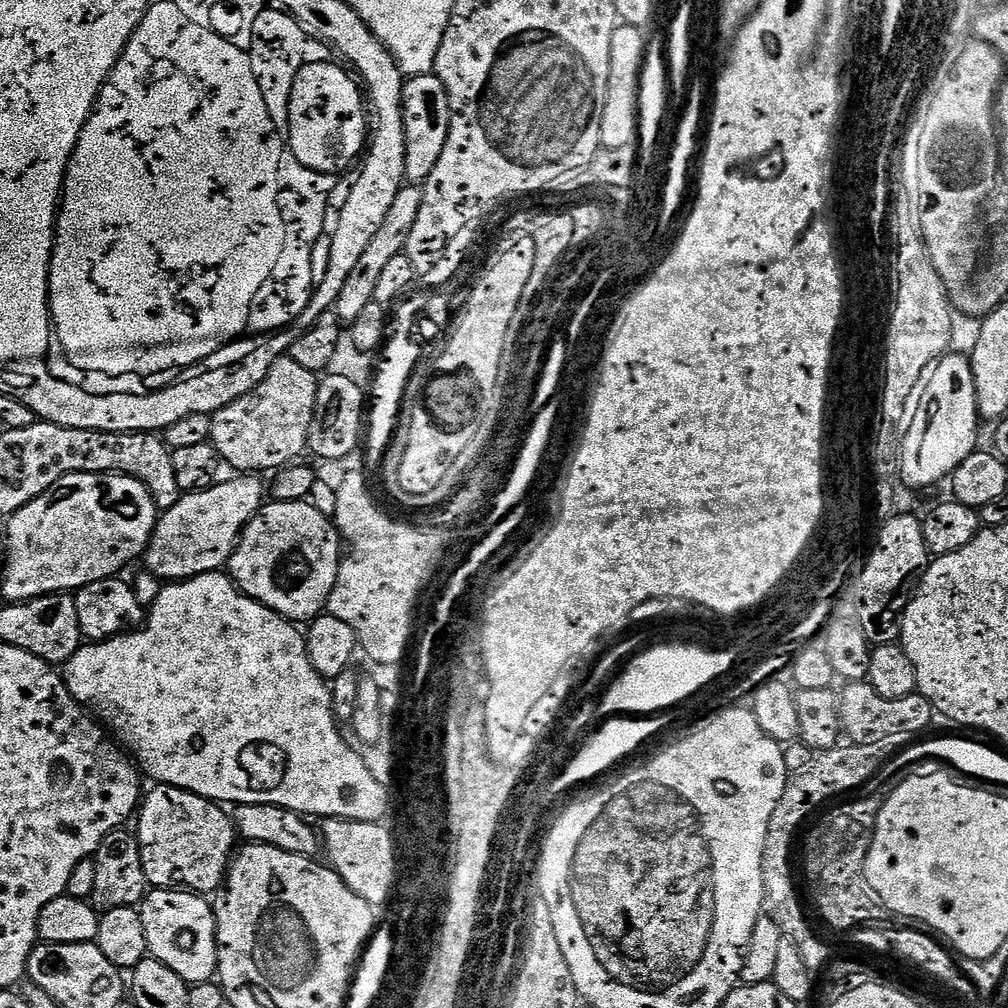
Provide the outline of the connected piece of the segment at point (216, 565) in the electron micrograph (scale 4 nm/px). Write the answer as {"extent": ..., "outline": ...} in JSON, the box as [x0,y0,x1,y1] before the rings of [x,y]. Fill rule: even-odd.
{"extent":[142,474,266,582],"outline":[[[236,474],[233,477],[233,480],[221,479],[211,488],[201,492],[181,495],[180,501],[170,506],[170,510],[159,513],[156,528],[152,532],[148,548],[142,557],[143,563],[148,563],[145,564],[147,571],[153,572],[157,578],[165,582],[175,582],[189,580],[207,572],[219,572],[227,565],[244,528],[266,503],[266,497],[264,497],[264,492],[266,496],[266,484],[260,481],[263,479],[259,475]]]}

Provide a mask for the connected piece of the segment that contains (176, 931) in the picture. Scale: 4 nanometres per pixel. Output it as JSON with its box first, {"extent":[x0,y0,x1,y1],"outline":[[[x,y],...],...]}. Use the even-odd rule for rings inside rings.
{"extent":[138,888,216,986],"outline":[[[180,888],[149,891],[138,905],[151,959],[170,966],[189,986],[216,976],[216,913],[203,895]]]}

